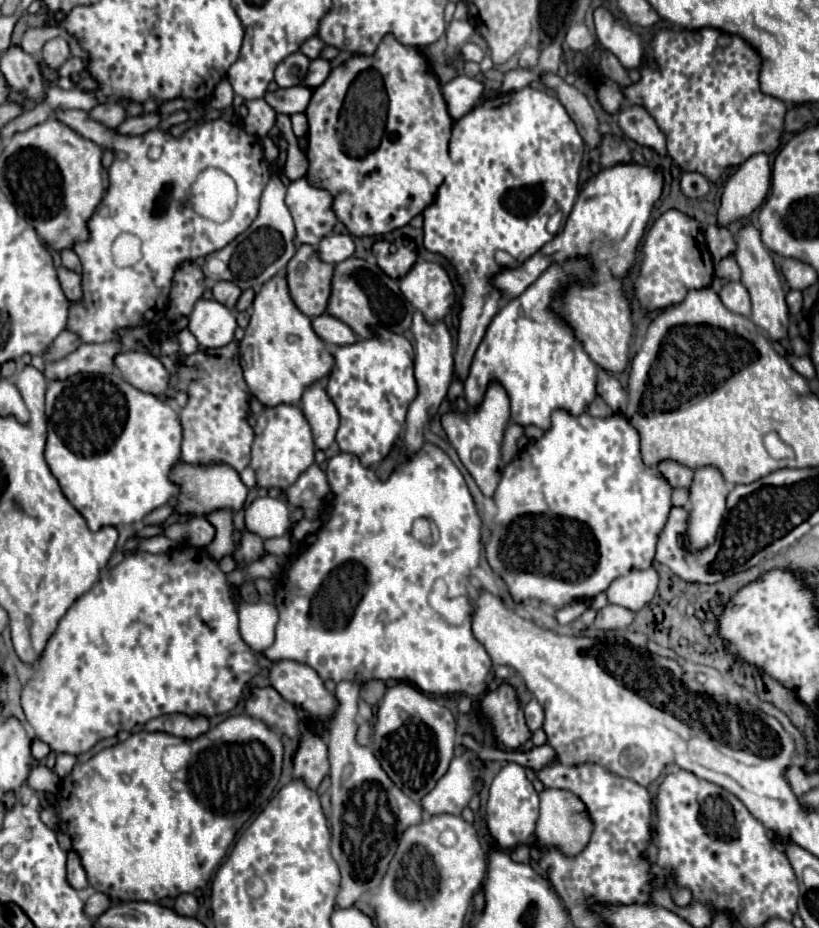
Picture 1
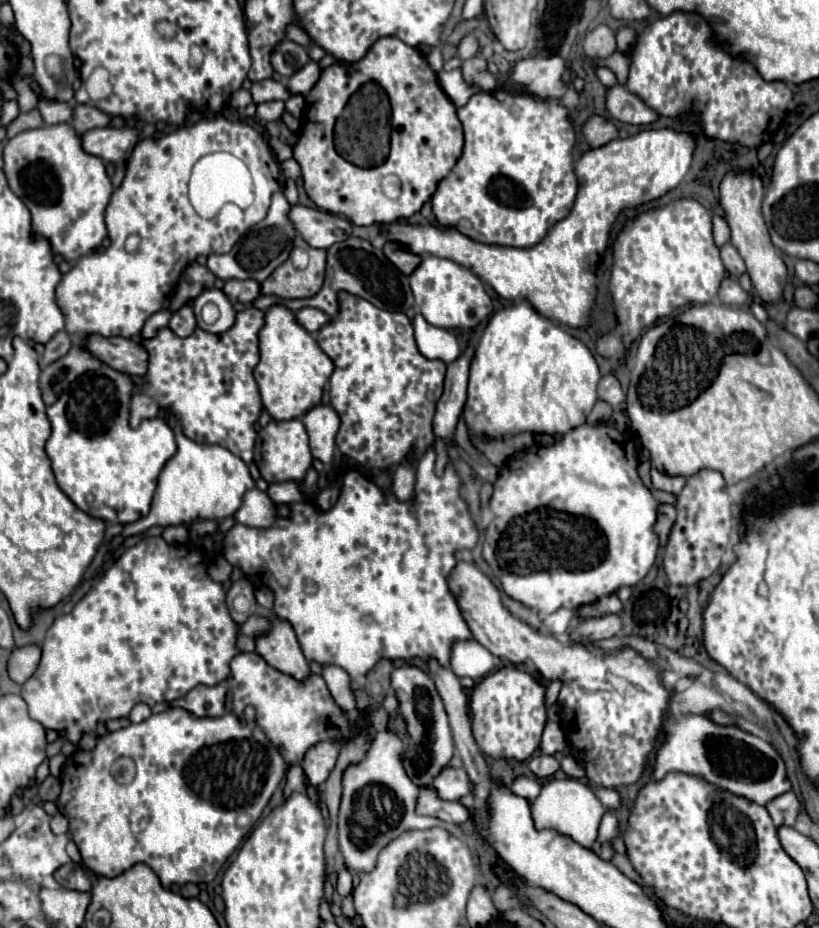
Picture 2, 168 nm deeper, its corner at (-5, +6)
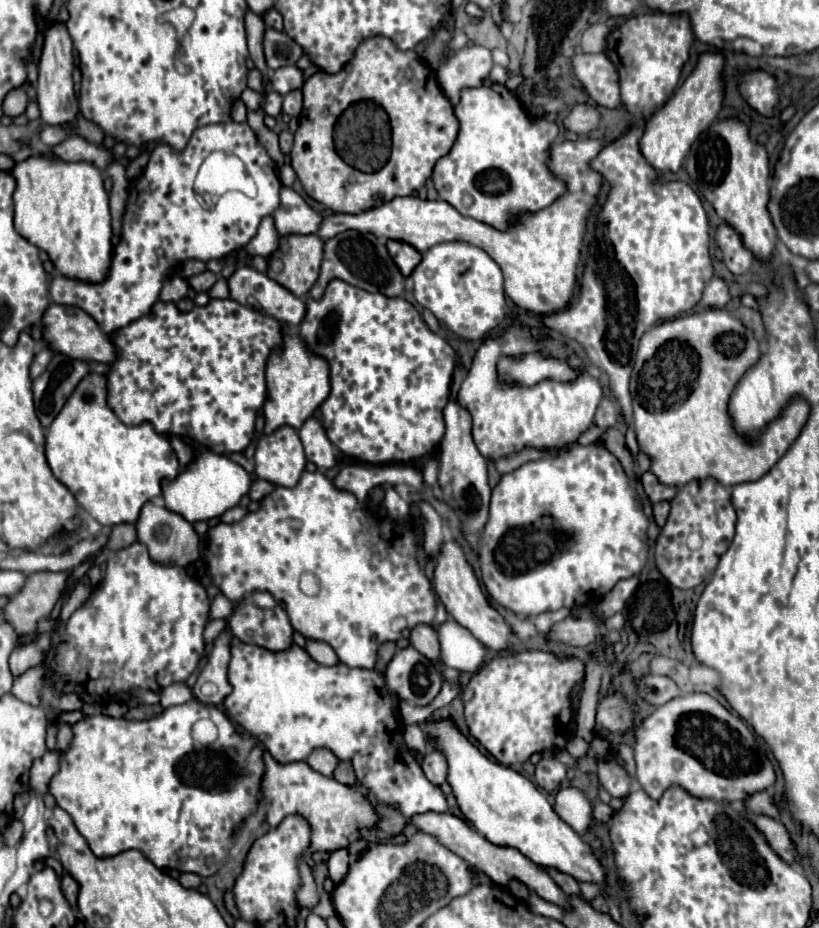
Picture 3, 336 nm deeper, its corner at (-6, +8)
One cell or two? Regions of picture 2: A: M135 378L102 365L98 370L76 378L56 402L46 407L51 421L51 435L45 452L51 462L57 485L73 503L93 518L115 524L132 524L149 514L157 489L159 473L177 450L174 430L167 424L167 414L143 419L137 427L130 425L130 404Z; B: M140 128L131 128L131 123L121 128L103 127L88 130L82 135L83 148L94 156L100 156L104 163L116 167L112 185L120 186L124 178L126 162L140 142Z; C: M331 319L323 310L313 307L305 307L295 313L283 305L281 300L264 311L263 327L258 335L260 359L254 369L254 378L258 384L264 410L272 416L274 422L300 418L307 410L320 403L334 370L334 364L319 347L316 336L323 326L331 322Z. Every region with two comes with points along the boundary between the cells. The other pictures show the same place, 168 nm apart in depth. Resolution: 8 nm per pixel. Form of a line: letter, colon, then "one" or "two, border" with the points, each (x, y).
A: one
B: one
C: two, border (296, 313), (296, 319), (315, 336)

